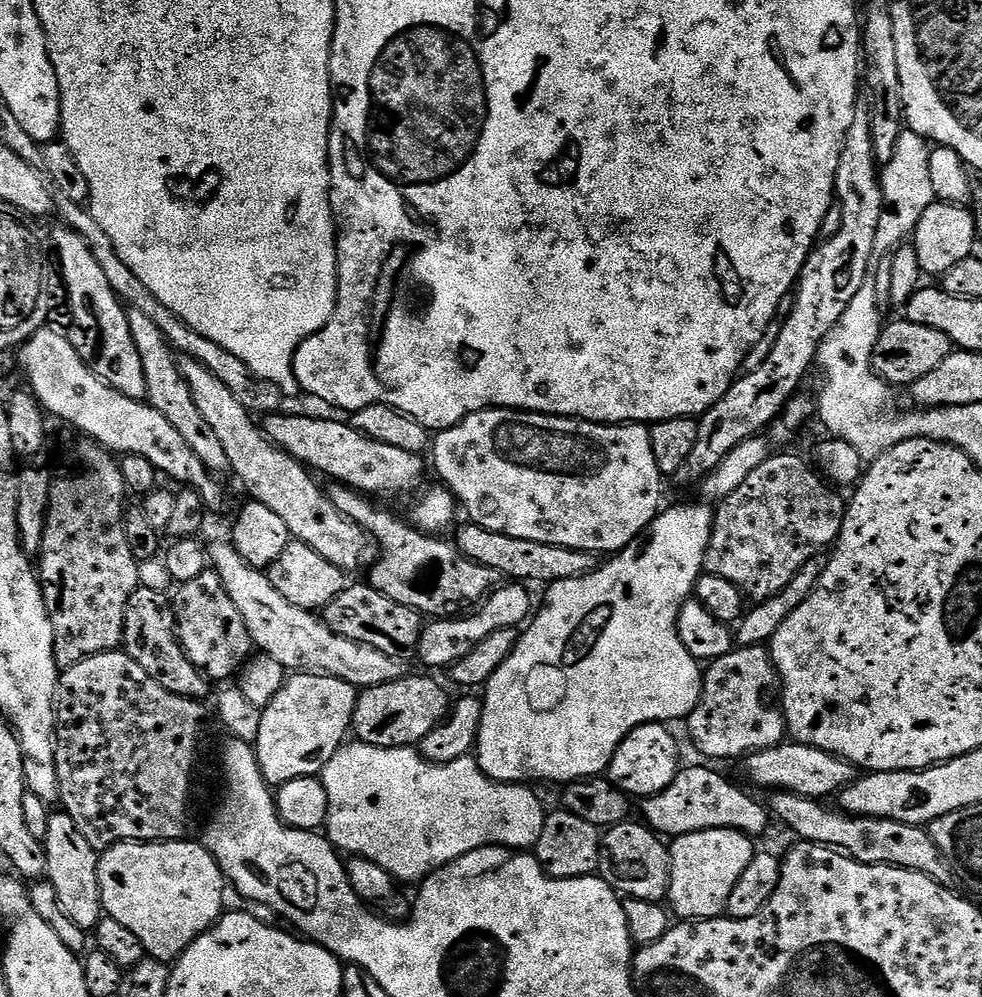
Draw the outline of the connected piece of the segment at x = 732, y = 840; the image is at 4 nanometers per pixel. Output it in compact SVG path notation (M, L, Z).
M729 828L698 830L675 837L670 844L672 873L667 903L681 921L715 920L727 909L730 893L738 886L738 878L750 866L754 855L753 837Z

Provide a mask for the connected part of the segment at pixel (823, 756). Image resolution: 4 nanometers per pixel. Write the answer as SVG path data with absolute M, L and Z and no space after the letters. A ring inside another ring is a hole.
M785 742L761 752L749 752L743 757L744 772L760 788L793 792L811 800L823 801L824 796L835 797L842 789L850 787L858 779L858 769L849 760L832 756L826 750L818 750L809 744Z

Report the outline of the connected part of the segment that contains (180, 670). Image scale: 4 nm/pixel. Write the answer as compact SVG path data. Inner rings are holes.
M136 588L126 602L124 615L123 651L127 652L158 686L166 686L170 694L185 696L191 700L203 701L208 692L210 680L190 660L180 644L177 632L176 616L173 612L173 601L168 592L159 592L149 588Z

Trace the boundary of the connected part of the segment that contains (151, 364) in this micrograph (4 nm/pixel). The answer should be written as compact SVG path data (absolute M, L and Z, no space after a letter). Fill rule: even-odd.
M128 308L128 321L130 322L130 336L134 338L134 344L138 346L138 356L142 358L142 372L146 374L146 390L148 391L146 400L151 404L178 434L198 454L198 458L207 466L209 472L213 474L227 473L229 471L226 450L222 447L222 441L219 440L213 427L202 418L201 411L198 410L197 403L194 402L194 394L190 392L190 386L186 384L186 378L182 376L178 353L173 348L172 343L165 338L162 330L154 326L151 318L146 318L142 310L137 308Z

